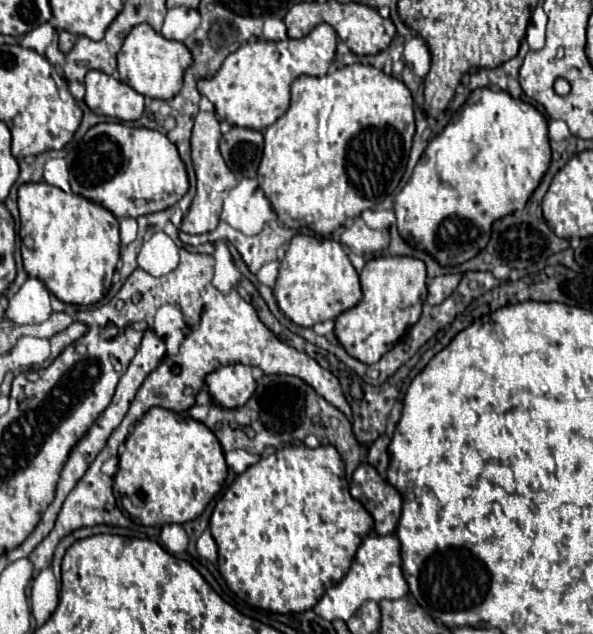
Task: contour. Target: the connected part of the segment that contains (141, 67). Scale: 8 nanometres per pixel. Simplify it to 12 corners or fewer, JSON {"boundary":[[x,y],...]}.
{"boundary":[[138,24],[118,52],[118,78],[142,96],[178,94],[192,54]]}

